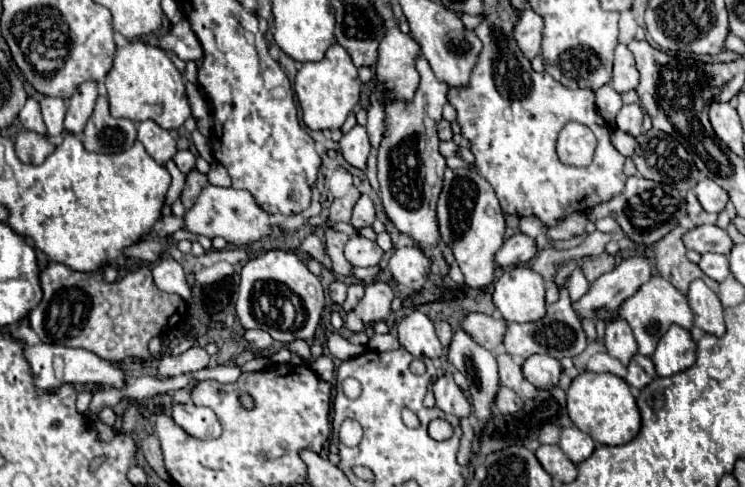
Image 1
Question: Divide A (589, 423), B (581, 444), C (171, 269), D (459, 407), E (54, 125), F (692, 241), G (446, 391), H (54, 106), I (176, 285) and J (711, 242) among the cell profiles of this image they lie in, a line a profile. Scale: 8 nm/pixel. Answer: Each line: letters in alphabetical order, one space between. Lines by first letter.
A
B
C I
D G
E H
F J

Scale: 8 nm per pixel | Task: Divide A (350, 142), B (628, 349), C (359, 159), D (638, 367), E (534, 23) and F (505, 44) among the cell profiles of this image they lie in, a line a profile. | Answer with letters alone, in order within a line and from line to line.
A C
B
D
E
F

